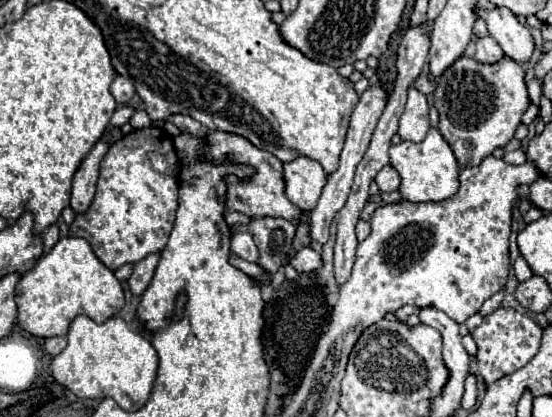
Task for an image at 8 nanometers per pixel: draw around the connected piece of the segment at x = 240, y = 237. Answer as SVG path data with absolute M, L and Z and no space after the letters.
M236 232L232 236L232 252L248 262L256 262L258 260L258 248L252 240L252 236L248 232Z

